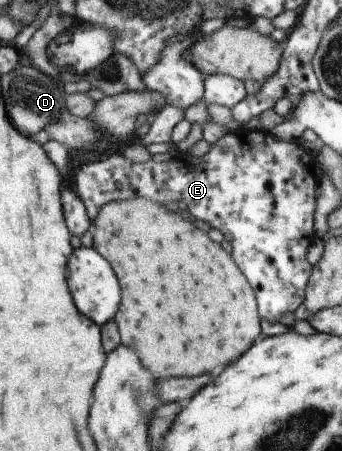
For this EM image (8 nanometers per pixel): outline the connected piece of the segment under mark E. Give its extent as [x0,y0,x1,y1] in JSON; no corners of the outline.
[74,129,321,322]

